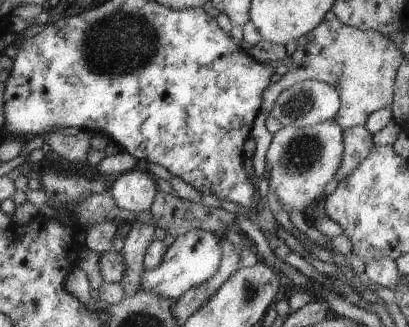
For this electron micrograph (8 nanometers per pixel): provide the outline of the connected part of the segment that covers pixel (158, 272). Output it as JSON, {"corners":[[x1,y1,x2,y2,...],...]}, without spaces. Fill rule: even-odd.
{"corners":[[198,229,178,235,174,243,165,250,159,264,144,272,140,281,141,289,163,299,179,299,190,287,206,282,218,270,221,263,220,240,213,233]]}

